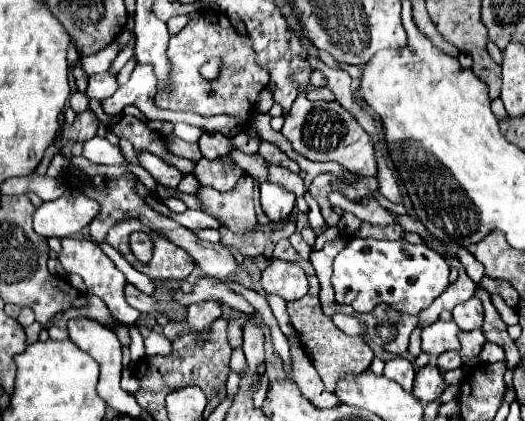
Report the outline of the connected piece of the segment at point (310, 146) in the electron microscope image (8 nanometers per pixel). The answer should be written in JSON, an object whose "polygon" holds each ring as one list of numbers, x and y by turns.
{"polygon":[[301,92,293,102,291,110,285,114,285,124,281,134,291,142,297,154,305,156,311,162,333,160,359,176,377,174,377,162,369,134,339,102,311,102,305,98,305,92]]}

